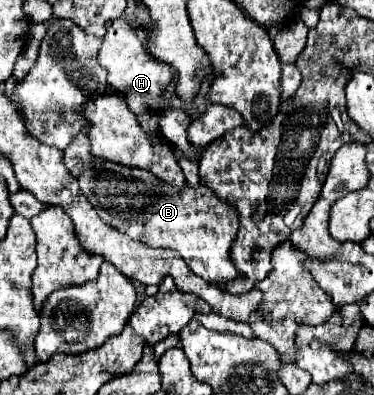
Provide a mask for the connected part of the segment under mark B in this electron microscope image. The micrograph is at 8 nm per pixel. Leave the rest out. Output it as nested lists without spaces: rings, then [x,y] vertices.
[[[84,132],[66,146],[64,164],[78,180],[80,190],[96,208],[98,216],[118,232],[124,232],[138,242],[142,240],[152,248],[170,248],[178,252],[188,268],[210,284],[220,286],[240,278],[240,272],[230,258],[230,246],[238,232],[238,214],[234,208],[226,208],[210,188],[204,188],[202,184],[196,188],[184,184],[182,190],[176,190],[152,174],[146,174],[148,178],[144,180],[140,168],[98,160],[90,156]]]

